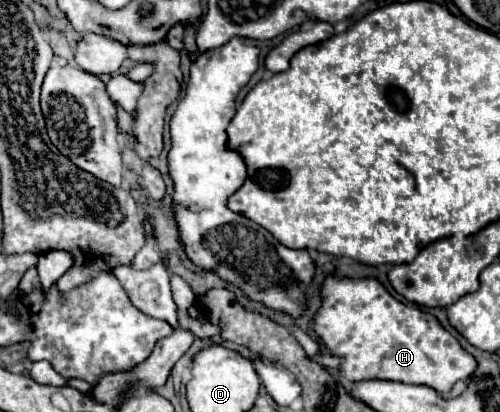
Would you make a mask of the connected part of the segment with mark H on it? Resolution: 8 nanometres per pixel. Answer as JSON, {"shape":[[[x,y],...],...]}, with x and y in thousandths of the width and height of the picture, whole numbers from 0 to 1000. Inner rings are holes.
{"shape":[[[656,667],[640,701],[640,745],[628,765],[628,808],[636,828],[656,842],[660,862],[680,871],[680,915],[688,915],[700,930],[724,920],[776,920],[800,930],[852,934],[872,944],[880,959],[896,959],[912,925],[936,925],[956,891],[952,871],[924,847],[916,823],[904,808],[896,808],[864,760],[800,735],[772,706],[772,697],[760,682],[744,672],[700,677]]]}

